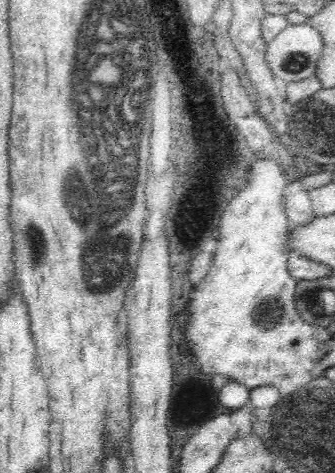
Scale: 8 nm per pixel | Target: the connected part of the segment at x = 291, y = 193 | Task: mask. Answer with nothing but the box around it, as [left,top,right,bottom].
[282,183,315,228]

